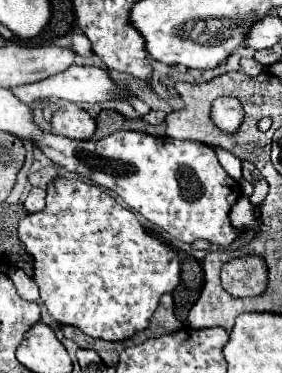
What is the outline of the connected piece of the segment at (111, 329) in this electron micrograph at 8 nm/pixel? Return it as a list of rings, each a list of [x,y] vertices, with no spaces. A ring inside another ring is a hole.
[[[51,180],[47,184],[47,206],[41,212],[27,214],[19,220],[17,236],[33,256],[33,280],[41,290],[41,300],[49,314],[59,324],[75,326],[93,338],[127,340],[135,332],[145,330],[159,298],[173,292],[181,282],[181,264],[177,254],[157,236],[151,236],[131,210],[121,206],[101,186],[85,180]]]

